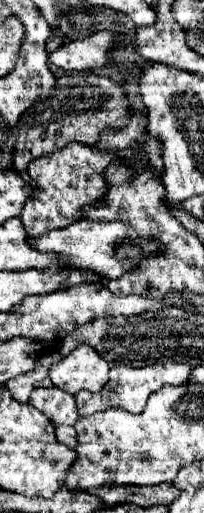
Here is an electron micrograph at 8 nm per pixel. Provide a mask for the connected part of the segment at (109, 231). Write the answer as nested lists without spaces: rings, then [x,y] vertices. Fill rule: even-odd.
[[[76,220],[66,228],[50,230],[38,238],[28,236],[28,244],[32,248],[38,248],[38,252],[66,256],[66,260],[70,260],[70,264],[78,264],[80,268],[94,270],[106,278],[120,278],[126,270],[136,266],[130,260],[118,260],[112,250],[114,244],[118,244],[118,242],[136,242],[136,240],[138,240],[138,234],[120,222],[92,222],[92,220]]]

